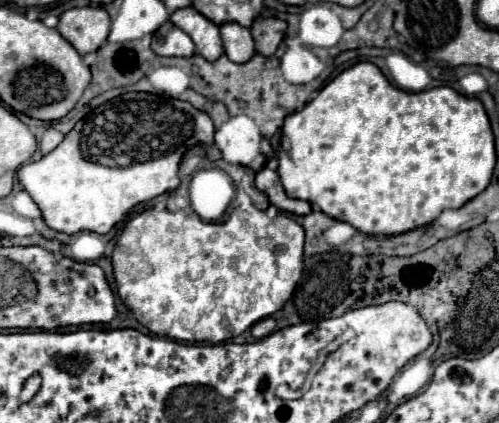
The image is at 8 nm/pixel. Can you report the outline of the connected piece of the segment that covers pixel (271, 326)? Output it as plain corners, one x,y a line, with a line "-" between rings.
264,318
264,320
260,320
260,322
256,322
256,324
252,326
252,336
254,336
254,338
264,338
264,336
272,334
274,330
276,330
274,318

